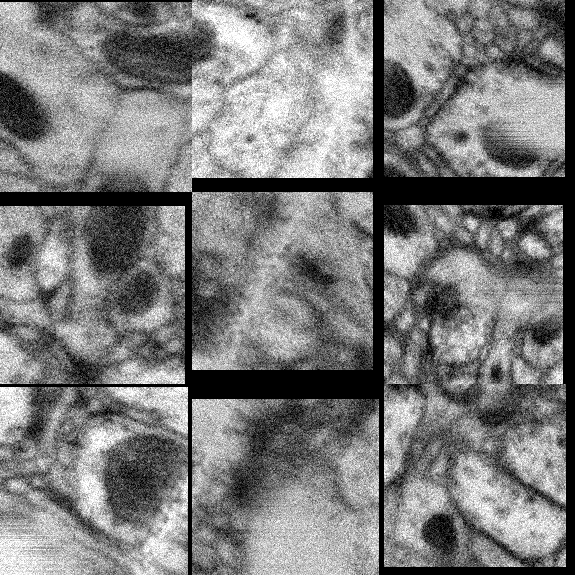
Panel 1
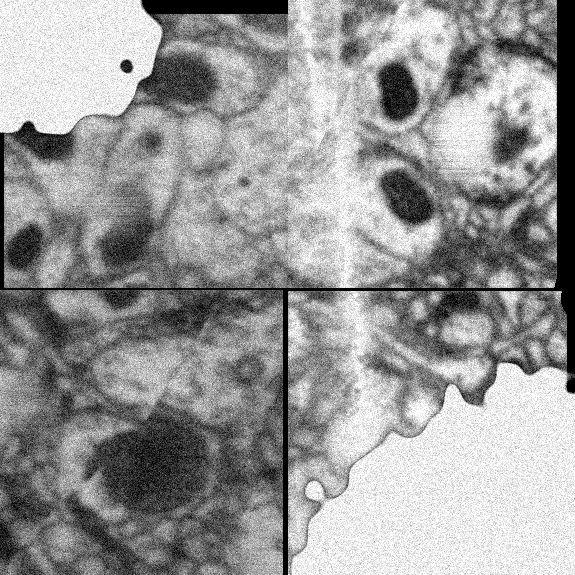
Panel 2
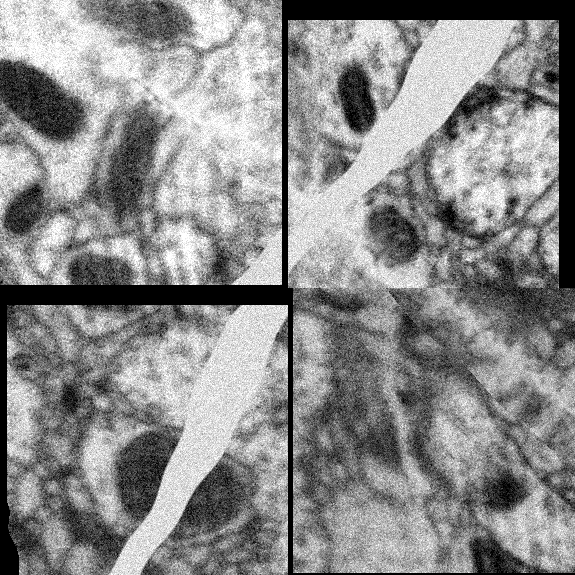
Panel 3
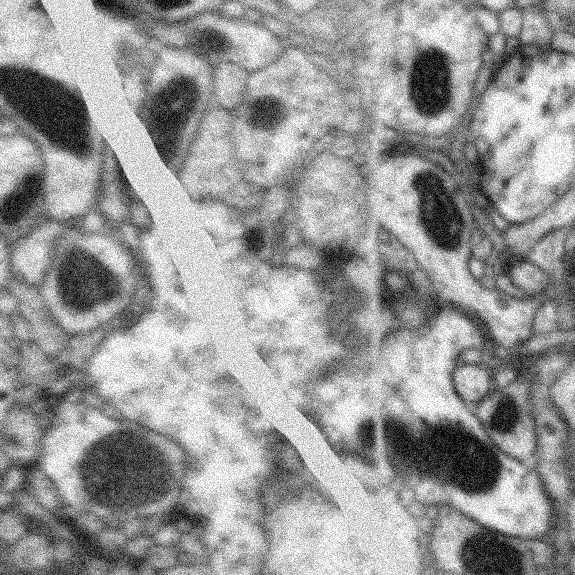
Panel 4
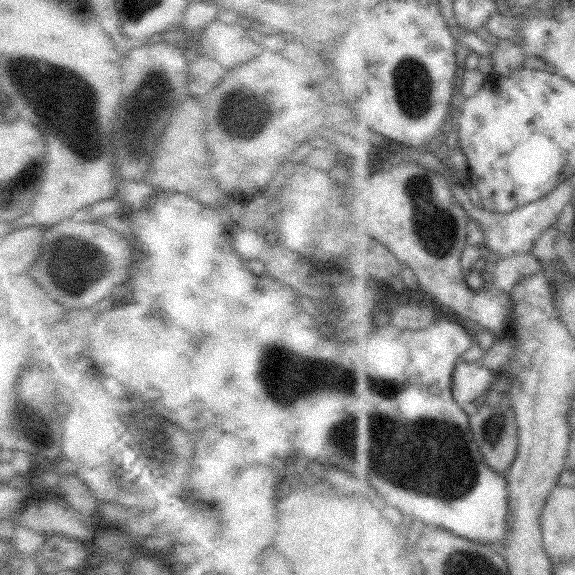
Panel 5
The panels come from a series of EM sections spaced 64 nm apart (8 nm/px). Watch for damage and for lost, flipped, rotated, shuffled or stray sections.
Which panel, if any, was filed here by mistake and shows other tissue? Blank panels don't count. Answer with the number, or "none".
none

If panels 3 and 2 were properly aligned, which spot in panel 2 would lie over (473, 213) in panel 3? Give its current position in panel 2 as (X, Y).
(488, 176)

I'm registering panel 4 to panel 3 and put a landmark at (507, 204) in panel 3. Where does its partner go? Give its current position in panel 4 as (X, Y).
(544, 184)

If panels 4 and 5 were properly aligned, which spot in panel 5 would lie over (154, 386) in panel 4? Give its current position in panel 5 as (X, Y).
(161, 360)

